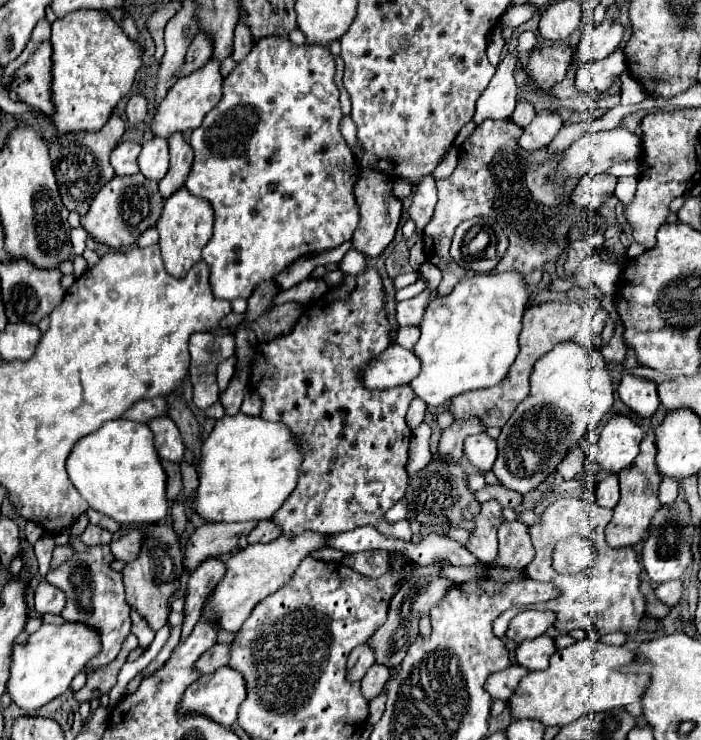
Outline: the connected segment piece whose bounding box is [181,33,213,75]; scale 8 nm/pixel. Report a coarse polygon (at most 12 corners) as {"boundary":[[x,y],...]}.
{"boundary":[[199,33],[187,51],[181,75],[203,67],[213,55],[213,37]]}

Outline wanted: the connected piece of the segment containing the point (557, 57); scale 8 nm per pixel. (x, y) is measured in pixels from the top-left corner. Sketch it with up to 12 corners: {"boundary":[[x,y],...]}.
{"boundary":[[567,45],[531,51],[529,71],[549,91],[565,77],[573,53]]}

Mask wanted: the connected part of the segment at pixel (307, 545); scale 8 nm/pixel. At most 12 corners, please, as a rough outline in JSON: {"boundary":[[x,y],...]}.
{"boundary":[[305,531],[231,555],[203,615],[239,631],[329,535]]}

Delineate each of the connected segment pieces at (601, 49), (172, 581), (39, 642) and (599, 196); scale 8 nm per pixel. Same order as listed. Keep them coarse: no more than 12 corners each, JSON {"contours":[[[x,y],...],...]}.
{"contours":[[[621,21],[582,29],[577,65],[611,55],[625,37]],[[147,525],[123,569],[127,603],[153,631],[169,619],[183,555],[171,527]],[[41,625],[13,647],[7,689],[33,711],[101,651],[97,629]],[[609,173],[585,175],[571,193],[577,207],[601,209],[617,187]]]}

